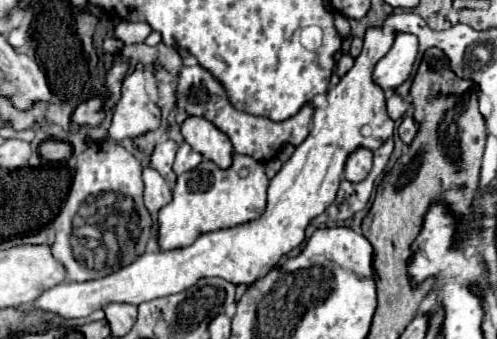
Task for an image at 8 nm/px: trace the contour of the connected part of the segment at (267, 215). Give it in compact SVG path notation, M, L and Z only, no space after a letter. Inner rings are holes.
M383 27L367 29L363 37L363 49L355 59L355 65L341 77L335 87L327 91L327 107L315 109L313 127L307 139L271 179L267 209L261 217L229 229L203 233L189 247L145 253L131 265L121 267L119 271L101 279L61 283L45 291L29 305L29 309L41 307L61 317L87 317L89 313L103 309L109 303L141 305L151 299L181 293L204 277L223 277L233 285L253 285L257 279L265 277L283 255L287 255L305 239L305 227L309 221L331 205L343 179L343 165L347 155L357 147L375 151L393 135L395 121L389 119L385 111L383 89L371 79L377 61L391 49L393 35L393 31L385 31Z

